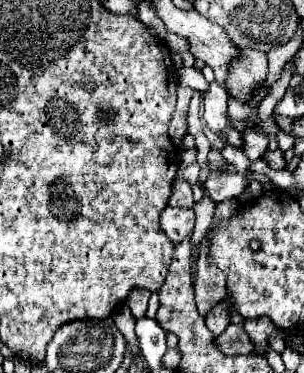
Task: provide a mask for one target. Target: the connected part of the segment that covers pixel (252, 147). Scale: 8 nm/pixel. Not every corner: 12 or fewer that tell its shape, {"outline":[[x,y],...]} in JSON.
{"outline":[[253,130],[243,134],[243,152],[249,160],[261,158],[269,146]]}

